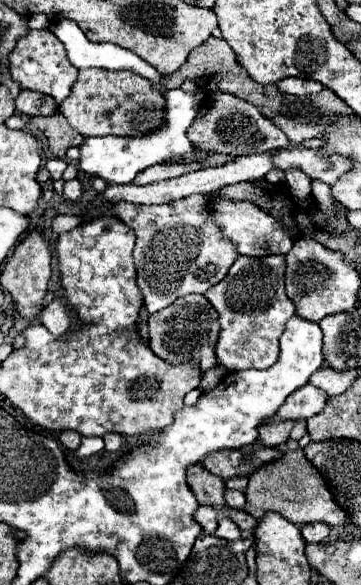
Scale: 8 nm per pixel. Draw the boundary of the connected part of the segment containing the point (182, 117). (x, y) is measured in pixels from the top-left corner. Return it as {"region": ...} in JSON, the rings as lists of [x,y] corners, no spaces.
{"region":[[[181,88],[173,90],[169,94],[167,90],[163,92],[165,96],[165,120],[159,128],[153,132],[147,132],[145,136],[105,136],[105,138],[85,138],[85,142],[79,146],[81,148],[81,158],[79,166],[83,172],[89,172],[91,176],[101,176],[109,184],[129,184],[141,170],[169,162],[173,156],[183,156],[191,150],[191,142],[187,140],[187,128],[191,126],[197,108],[203,100],[203,94],[189,94],[183,92]]]}

